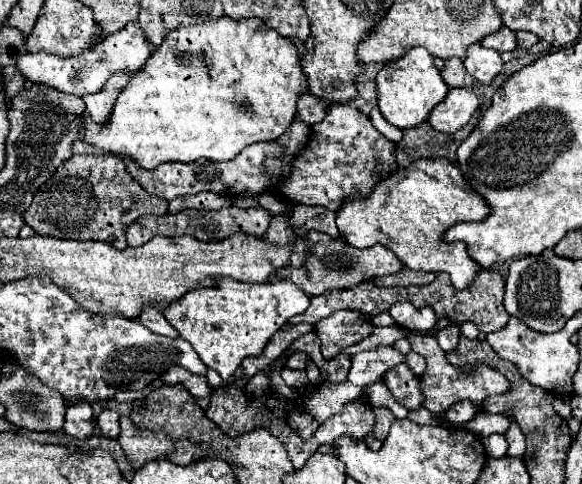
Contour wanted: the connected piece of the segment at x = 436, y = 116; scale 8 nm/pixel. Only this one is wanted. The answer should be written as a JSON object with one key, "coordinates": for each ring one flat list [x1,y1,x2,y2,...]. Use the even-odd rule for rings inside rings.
{"coordinates":[[449,89,447,97,433,107,427,123,441,133,455,133,469,123,479,99,471,89]]}

